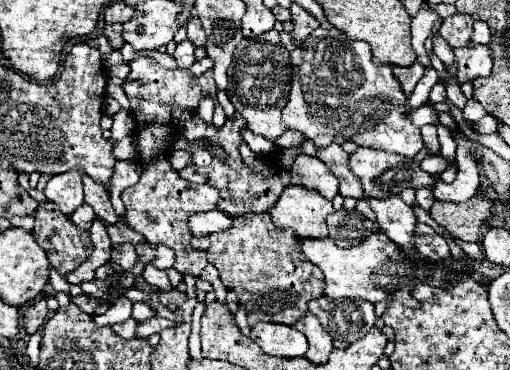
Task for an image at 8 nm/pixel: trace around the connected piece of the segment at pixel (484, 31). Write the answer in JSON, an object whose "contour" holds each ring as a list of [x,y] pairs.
{"contour":[[[476,21],[474,23],[474,33],[470,37],[470,45],[468,47],[476,47],[476,45],[486,45],[490,41],[490,29],[486,23]]]}

